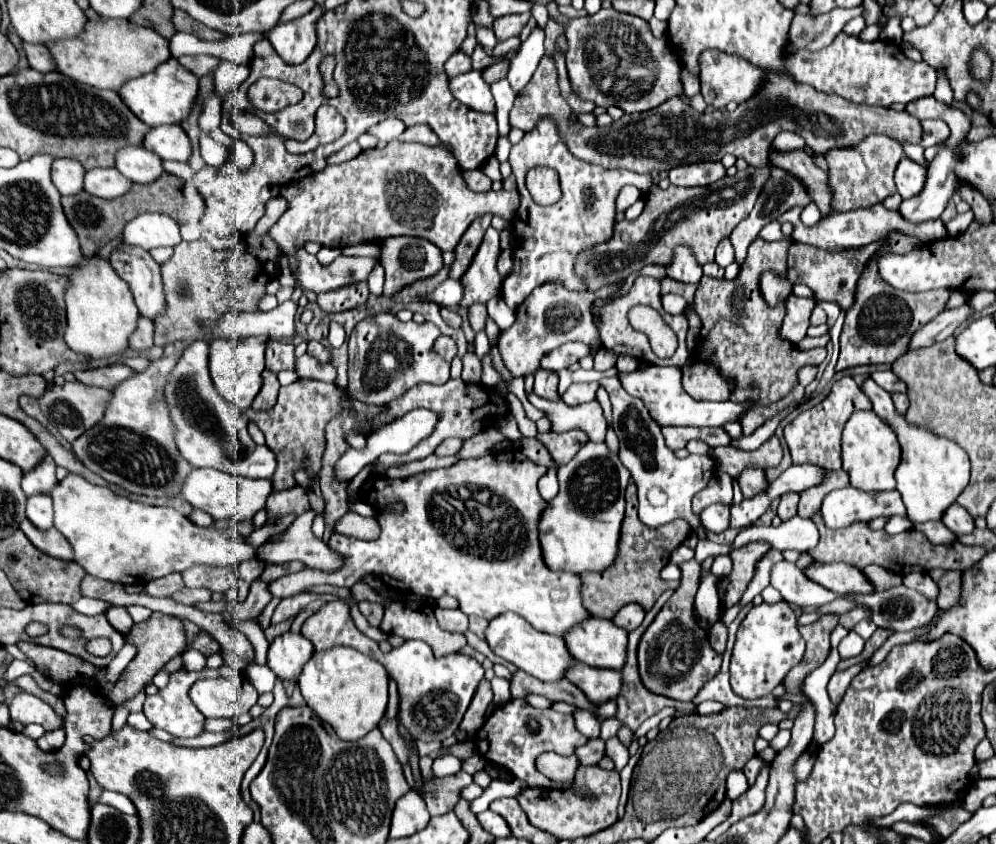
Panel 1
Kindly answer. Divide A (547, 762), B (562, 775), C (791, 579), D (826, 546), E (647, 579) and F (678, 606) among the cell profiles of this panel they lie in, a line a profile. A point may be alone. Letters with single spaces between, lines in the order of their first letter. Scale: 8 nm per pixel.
A B
C
D
E
F

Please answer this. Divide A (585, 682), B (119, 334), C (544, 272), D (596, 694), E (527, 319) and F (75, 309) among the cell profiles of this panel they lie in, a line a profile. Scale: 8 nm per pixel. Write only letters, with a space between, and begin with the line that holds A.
A D
B F
C
E

